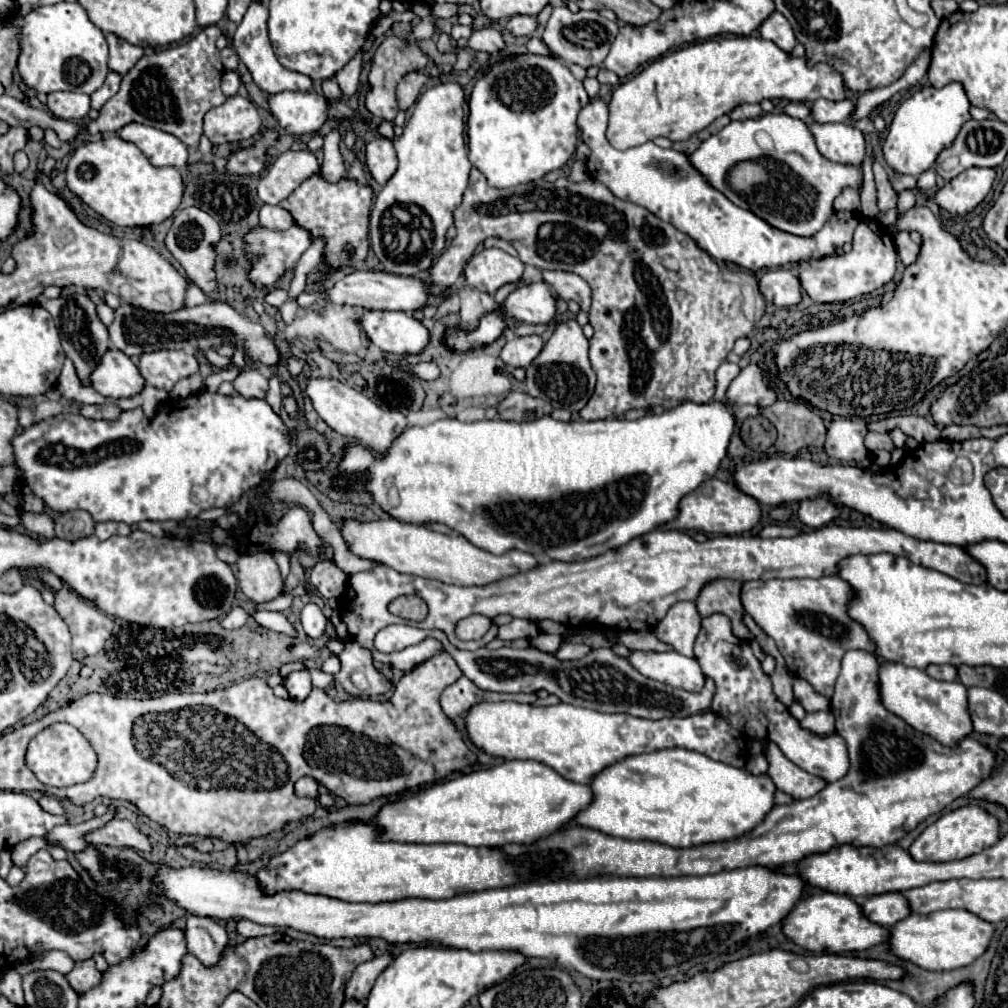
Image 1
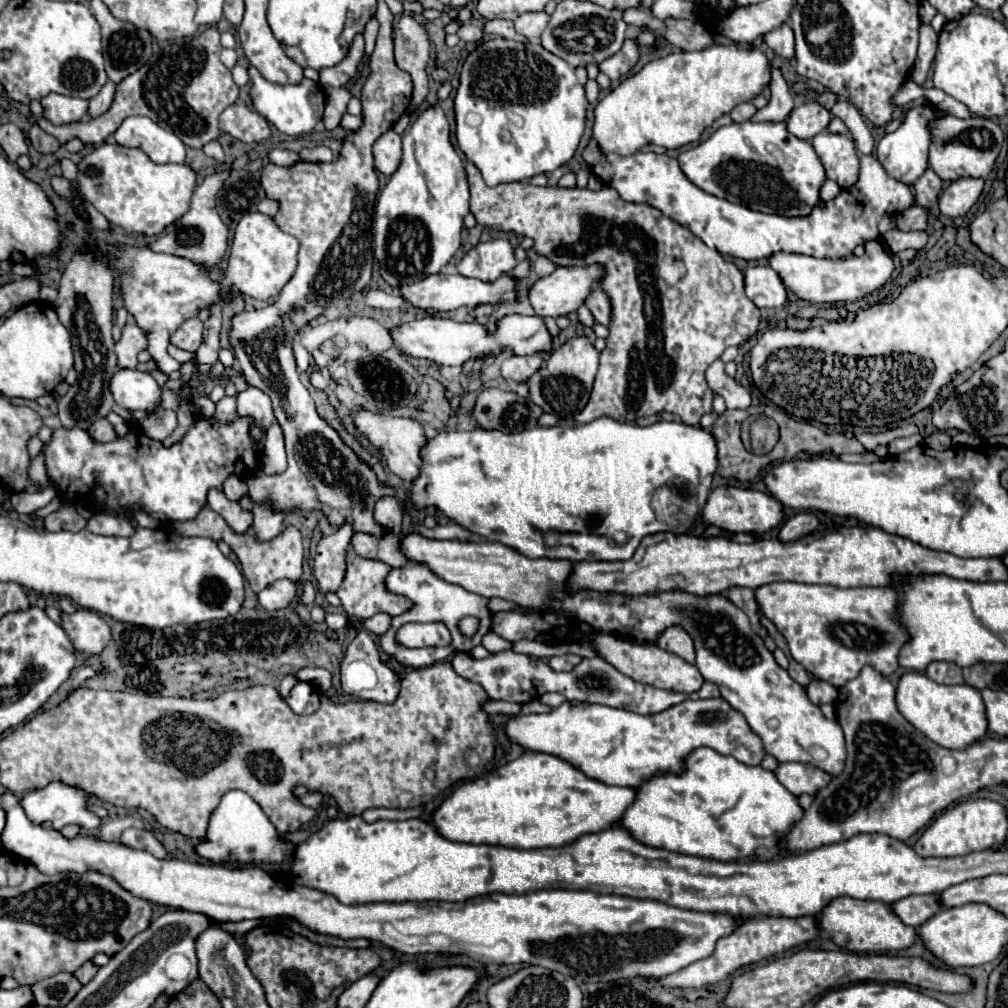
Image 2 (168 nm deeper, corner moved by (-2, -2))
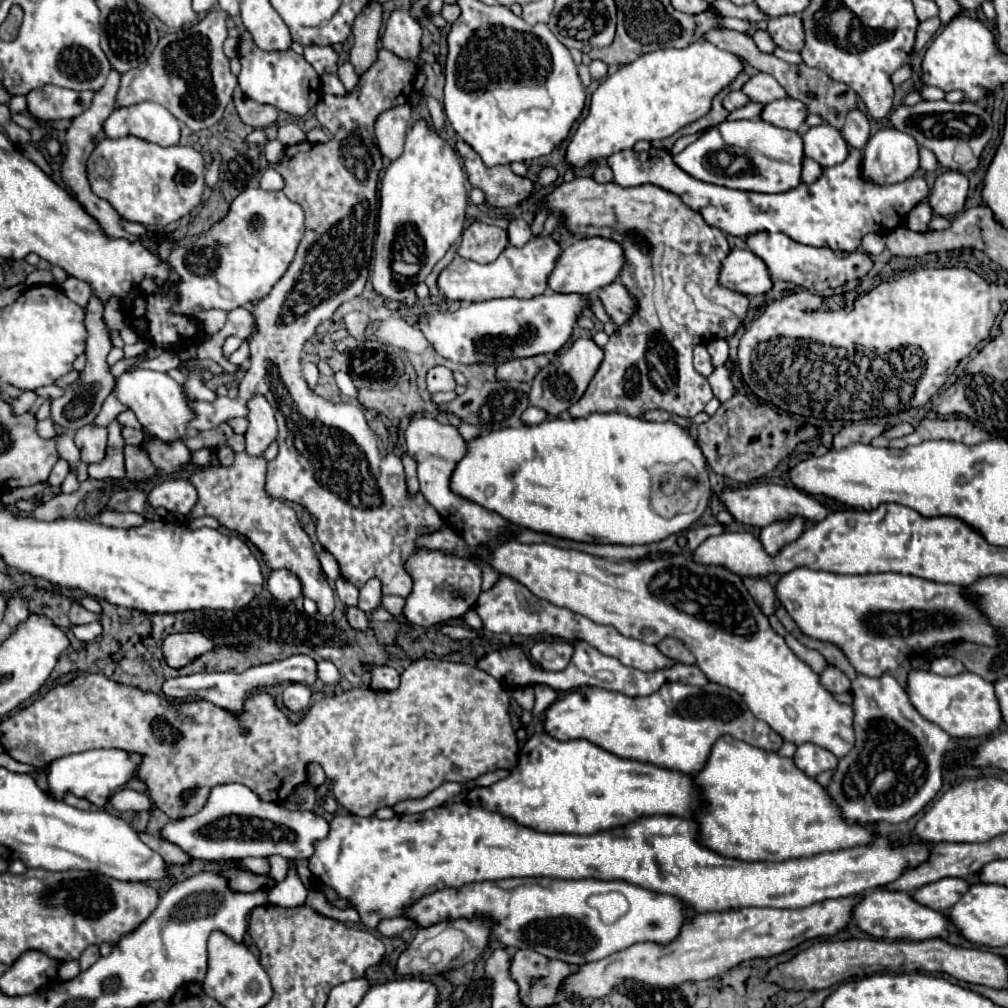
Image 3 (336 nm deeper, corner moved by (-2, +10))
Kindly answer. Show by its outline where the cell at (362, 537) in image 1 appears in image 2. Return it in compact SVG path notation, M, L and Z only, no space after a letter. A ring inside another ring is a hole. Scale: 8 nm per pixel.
M409 534L401 542L403 554L413 562L427 564L437 576L451 584L459 584L469 592L481 594L485 598L505 598L511 600L523 608L533 610L553 610L553 612L567 612L577 618L581 624L589 624L595 632L605 632L623 640L629 640L633 644L651 646L657 642L661 632L669 626L681 626L687 630L687 634L693 638L695 644L695 666L699 668L703 680L713 682L719 686L721 696L737 710L741 712L755 734L761 736L765 752L775 756L779 762L809 762L831 776L839 776L845 766L845 738L841 732L841 726L835 720L827 720L817 704L813 704L807 698L807 692L801 684L797 684L787 670L783 670L775 658L773 652L769 652L763 644L763 640L753 632L749 618L741 608L737 608L725 594L713 594L713 596L693 596L689 592L655 592L649 596L625 596L617 592L593 592L593 590L567 590L567 582L573 570L573 564L569 560L549 560L549 558L527 558L521 552L487 540L429 540L419 534ZM819 746L821 760L813 758L811 748Z

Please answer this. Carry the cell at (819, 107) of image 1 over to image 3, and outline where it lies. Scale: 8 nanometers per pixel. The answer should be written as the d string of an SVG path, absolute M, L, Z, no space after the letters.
M787 96L787 98L765 104L765 112L761 114L761 118L777 128L799 130L799 126L805 124L807 114L809 112L807 112L805 104L801 104L801 100L793 100Z

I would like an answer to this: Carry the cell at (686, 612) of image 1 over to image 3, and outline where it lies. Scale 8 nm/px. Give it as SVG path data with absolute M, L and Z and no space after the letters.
M671 636L663 638L663 640L657 644L657 648L659 648L665 656L675 658L675 660L681 662L681 664L695 664L693 652L691 652L681 640L677 640L677 638L671 638Z

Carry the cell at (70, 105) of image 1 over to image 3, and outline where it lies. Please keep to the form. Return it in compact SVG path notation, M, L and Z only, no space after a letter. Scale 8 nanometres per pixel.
M41 86L27 94L29 112L39 120L75 118L89 108L93 92L77 92L61 86Z

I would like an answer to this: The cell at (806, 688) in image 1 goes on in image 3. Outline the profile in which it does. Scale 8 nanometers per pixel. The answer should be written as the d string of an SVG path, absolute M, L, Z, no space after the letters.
M827 666L821 674L819 674L819 680L823 684L825 690L829 690L831 694L835 692L849 692L849 678L839 670L839 668L833 668L833 666Z

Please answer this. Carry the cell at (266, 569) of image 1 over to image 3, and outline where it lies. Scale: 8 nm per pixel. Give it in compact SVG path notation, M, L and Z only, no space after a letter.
M273 570L271 576L267 578L267 590L279 602L289 602L301 594L301 582L289 570Z

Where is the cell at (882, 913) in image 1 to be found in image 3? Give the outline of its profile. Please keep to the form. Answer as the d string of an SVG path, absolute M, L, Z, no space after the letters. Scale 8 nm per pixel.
M941 878L937 882L925 884L913 892L913 900L921 906L927 906L937 912L945 912L953 906L965 892L969 890L969 882L963 878Z

